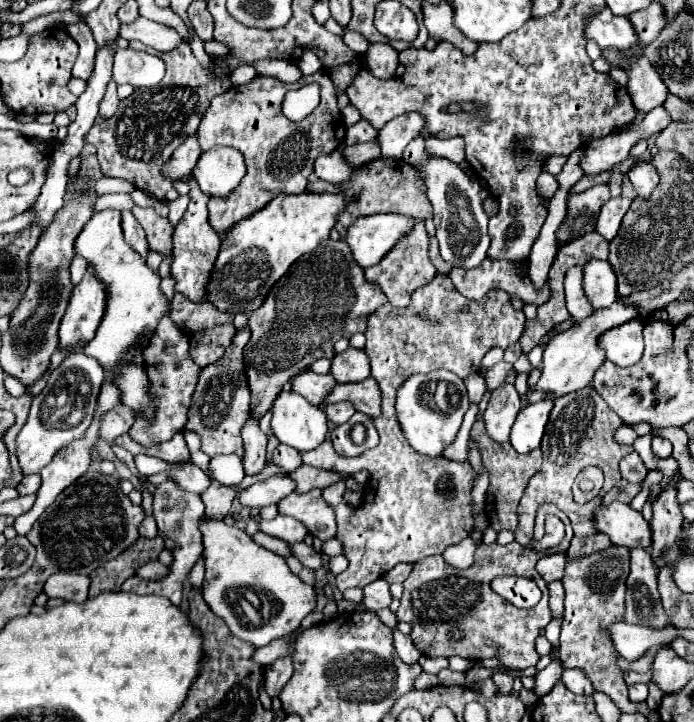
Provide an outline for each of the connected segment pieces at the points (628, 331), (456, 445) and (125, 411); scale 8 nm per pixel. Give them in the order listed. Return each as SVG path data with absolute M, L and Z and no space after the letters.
M629 320L627 324L615 326L599 338L599 346L605 350L607 360L617 366L633 366L642 356L644 350L643 320Z
M471 404L469 412L465 414L465 420L461 424L461 430L457 432L457 438L453 440L451 446L447 446L443 450L443 456L449 460L457 460L457 462L465 462L467 460L467 442L469 442L469 432L471 426L475 424L475 416L477 416L477 406Z
M115 406L115 408L111 408L111 410L107 410L103 414L101 428L99 428L99 438L107 440L107 442L113 442L115 438L119 438L125 432L129 432L133 422L135 422L135 418L133 418L129 408Z

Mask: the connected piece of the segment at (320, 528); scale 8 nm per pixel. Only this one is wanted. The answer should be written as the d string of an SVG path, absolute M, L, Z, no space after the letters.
M317 488L307 494L293 492L291 496L283 498L277 504L277 508L279 508L279 514L293 516L301 524L305 524L309 534L313 534L321 542L333 538L337 532L335 514L329 508L329 504L323 500L321 490L317 490Z

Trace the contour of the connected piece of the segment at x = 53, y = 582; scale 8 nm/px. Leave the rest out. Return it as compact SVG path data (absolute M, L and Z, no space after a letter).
M57 572L47 582L43 592L49 598L63 598L67 602L85 602L89 590L89 576L71 574L71 572Z

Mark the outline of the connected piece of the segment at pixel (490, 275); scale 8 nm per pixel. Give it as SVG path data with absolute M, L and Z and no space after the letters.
M485 258L483 264L473 270L453 268L449 278L453 286L471 300L479 300L491 288L501 288L509 294L517 294L525 304L531 302L535 306L541 306L543 302L549 300L547 284L541 290L535 290L529 276L519 276L519 268L513 262L505 262L505 260Z

